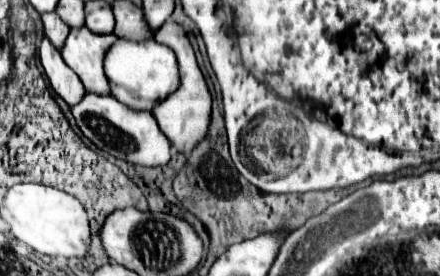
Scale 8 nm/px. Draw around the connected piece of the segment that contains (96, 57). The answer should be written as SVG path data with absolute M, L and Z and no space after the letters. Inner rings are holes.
M87 27L71 29L67 43L61 51L67 65L79 75L85 89L97 95L109 95L109 81L103 73L103 59L117 37L111 35L97 35Z

